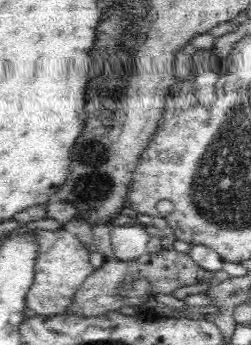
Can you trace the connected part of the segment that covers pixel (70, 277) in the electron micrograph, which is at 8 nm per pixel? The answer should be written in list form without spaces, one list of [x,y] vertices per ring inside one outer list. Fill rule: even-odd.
[[[63,227],[55,231],[36,229],[33,235],[37,237],[37,257],[34,259],[34,279],[24,297],[26,307],[36,316],[64,314],[74,293],[95,272],[88,260],[90,249]]]

